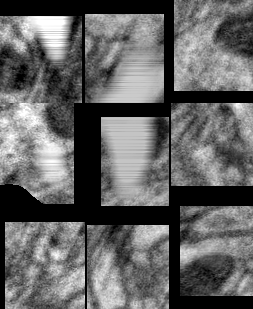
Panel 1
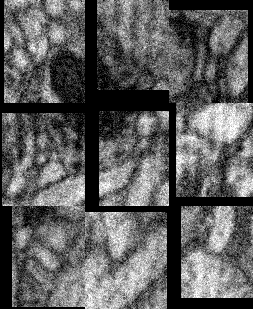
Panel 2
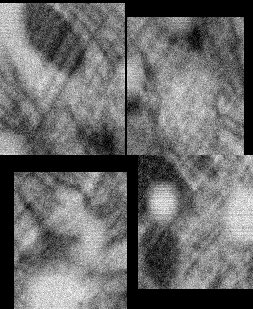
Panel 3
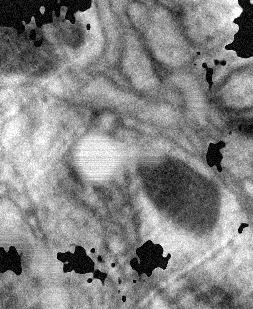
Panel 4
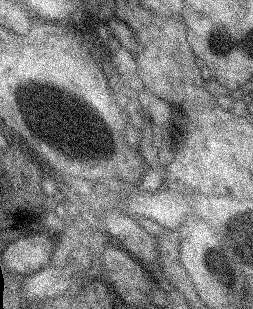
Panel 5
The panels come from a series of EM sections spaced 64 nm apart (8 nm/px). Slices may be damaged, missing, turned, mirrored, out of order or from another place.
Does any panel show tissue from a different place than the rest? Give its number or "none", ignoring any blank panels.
2

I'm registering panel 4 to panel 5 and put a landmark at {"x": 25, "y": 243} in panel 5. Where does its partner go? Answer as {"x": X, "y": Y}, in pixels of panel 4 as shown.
{"x": 247, "y": 101}

